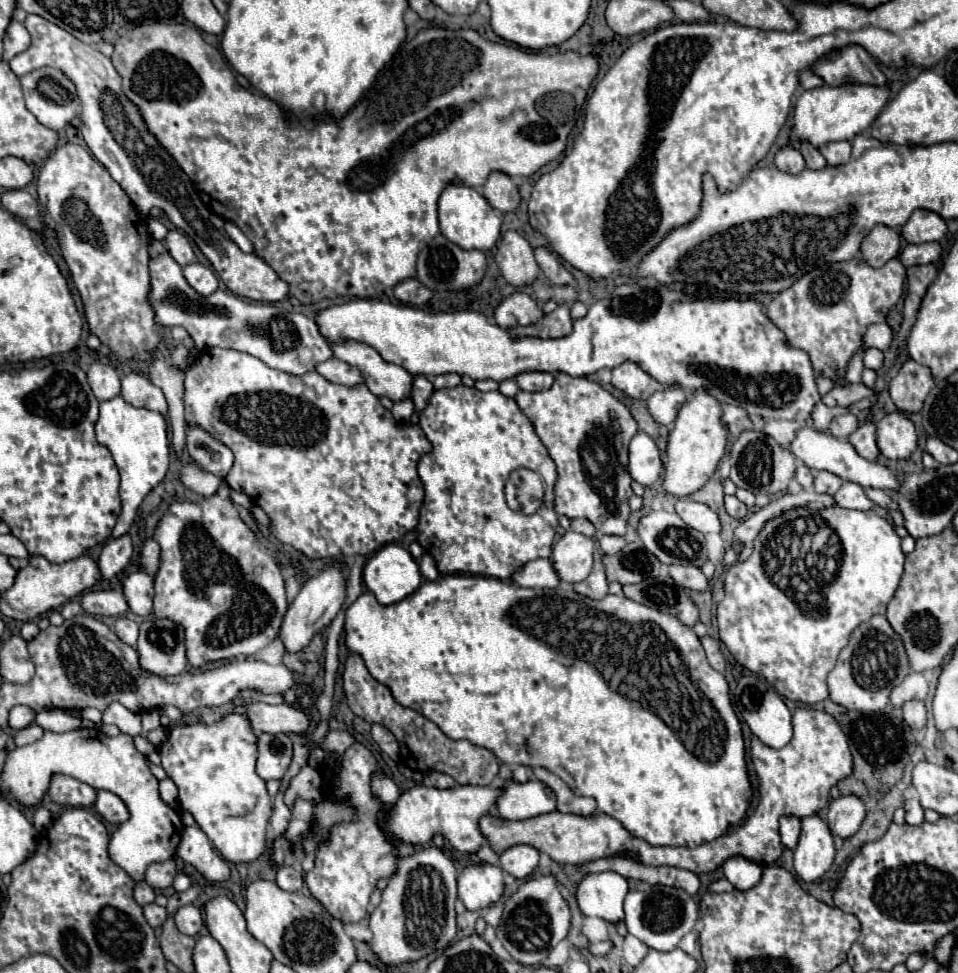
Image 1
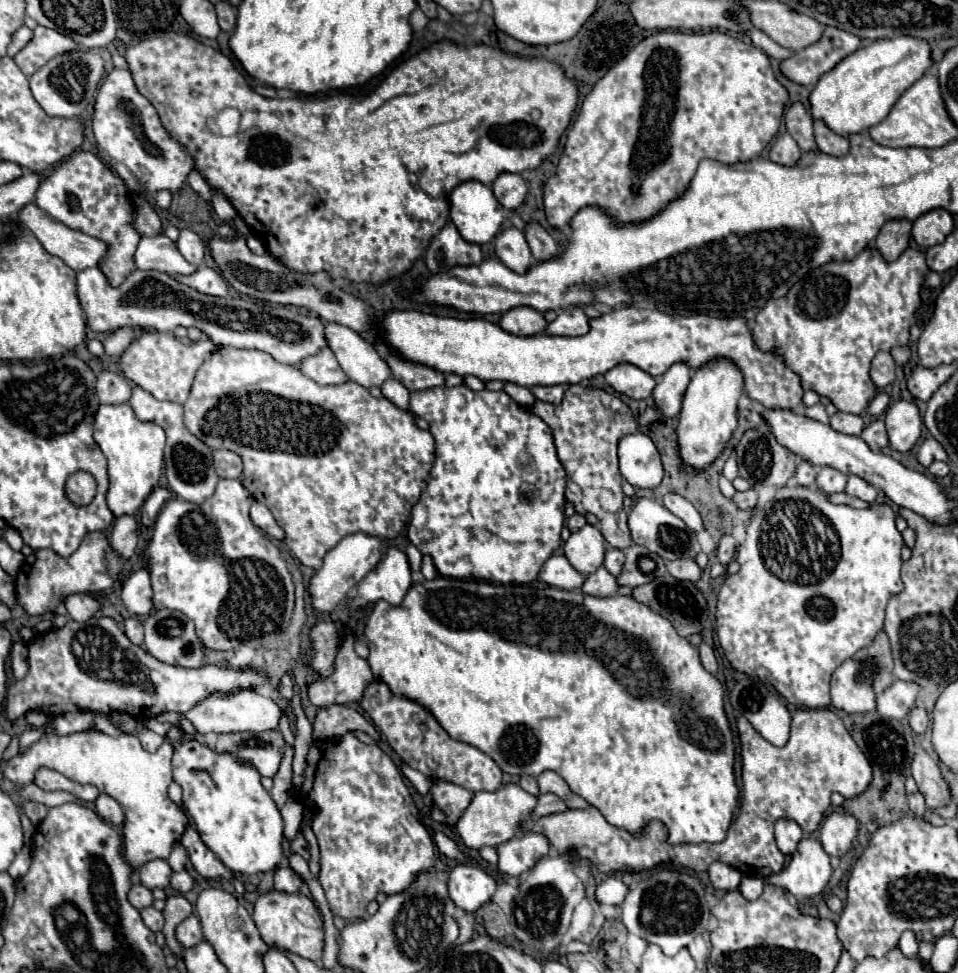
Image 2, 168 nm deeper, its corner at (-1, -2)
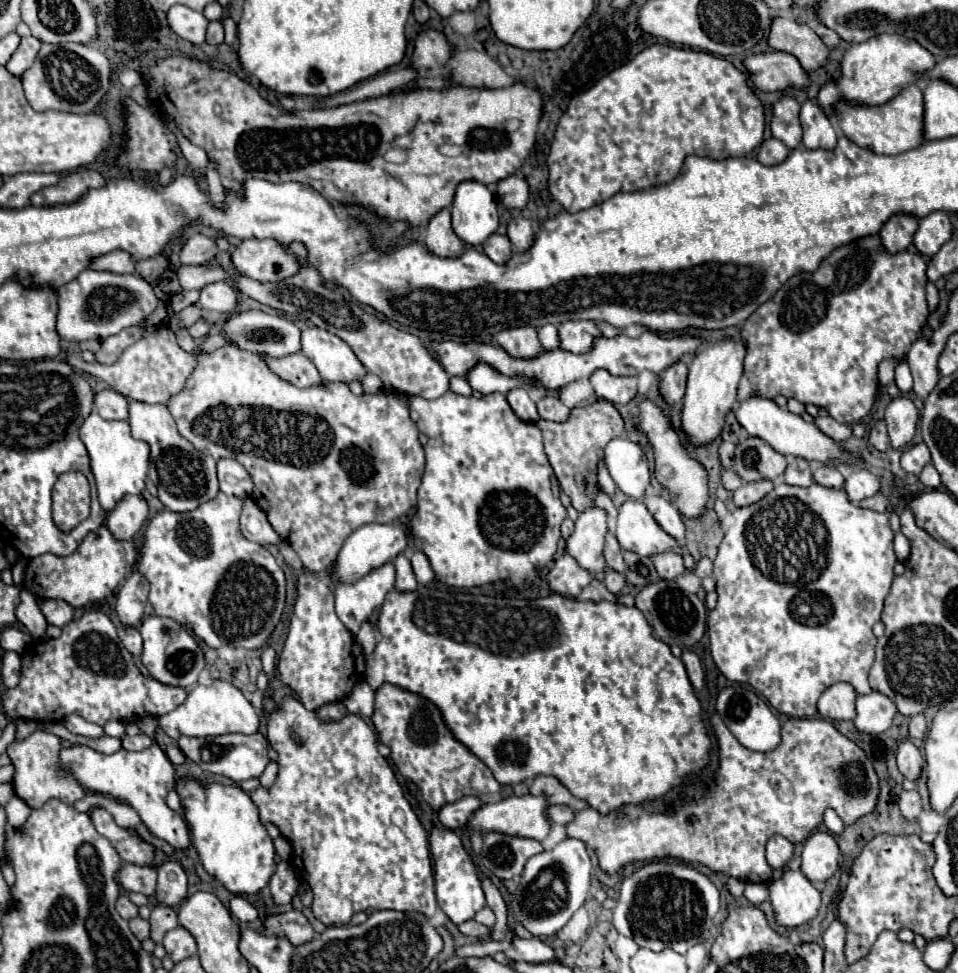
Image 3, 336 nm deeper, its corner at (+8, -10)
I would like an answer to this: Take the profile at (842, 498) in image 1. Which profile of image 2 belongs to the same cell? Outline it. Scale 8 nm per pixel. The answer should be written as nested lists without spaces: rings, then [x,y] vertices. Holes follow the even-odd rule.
[[[849,476],[845,492],[851,494],[851,496],[861,498],[861,500],[865,500],[865,502],[875,502],[875,498],[877,498],[877,488],[875,488],[873,484],[865,482],[865,480],[859,478],[859,476]]]

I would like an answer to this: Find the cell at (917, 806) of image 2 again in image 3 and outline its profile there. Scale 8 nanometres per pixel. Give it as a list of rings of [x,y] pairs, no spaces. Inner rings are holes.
[[[916,790],[900,794],[900,812],[908,820],[918,818],[918,814],[922,812],[922,804],[920,804],[920,794]]]

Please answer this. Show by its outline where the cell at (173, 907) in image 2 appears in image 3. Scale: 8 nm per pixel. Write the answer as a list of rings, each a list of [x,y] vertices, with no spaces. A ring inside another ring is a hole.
[[[156,906],[150,914],[150,926],[152,926],[150,938],[158,944],[158,942],[162,942],[162,938],[168,930],[178,926],[178,914],[168,906]]]

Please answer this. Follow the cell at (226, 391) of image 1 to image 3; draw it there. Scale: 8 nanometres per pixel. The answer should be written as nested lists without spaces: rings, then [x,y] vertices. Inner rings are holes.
[[[224,346],[224,348],[214,350],[212,354],[198,356],[198,368],[192,372],[190,380],[186,380],[186,386],[182,388],[182,392],[178,396],[172,396],[166,406],[172,412],[178,428],[180,428],[180,436],[184,436],[188,442],[192,442],[192,446],[198,452],[206,452],[214,460],[238,458],[238,462],[248,470],[248,474],[254,482],[254,492],[250,494],[252,500],[264,510],[274,532],[284,542],[288,542],[292,546],[292,550],[300,556],[300,560],[308,572],[320,572],[320,570],[330,568],[330,564],[336,560],[338,550],[344,544],[346,536],[350,536],[350,532],[354,532],[356,528],[370,524],[370,522],[392,524],[402,514],[410,512],[416,506],[416,490],[420,486],[422,472],[424,472],[424,448],[418,442],[418,428],[410,420],[408,404],[398,394],[380,392],[378,396],[370,396],[370,394],[354,396],[350,392],[348,384],[330,384],[330,382],[324,382],[324,384],[312,386],[312,388],[296,388],[294,384],[282,380],[276,372],[272,372],[268,368],[268,364],[258,354],[240,350],[236,346]]]

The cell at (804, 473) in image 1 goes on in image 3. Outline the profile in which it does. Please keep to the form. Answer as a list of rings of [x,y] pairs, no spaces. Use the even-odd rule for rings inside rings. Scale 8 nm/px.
[[[790,458],[788,468],[784,472],[784,482],[790,486],[810,486],[812,484],[810,464],[802,458]]]

